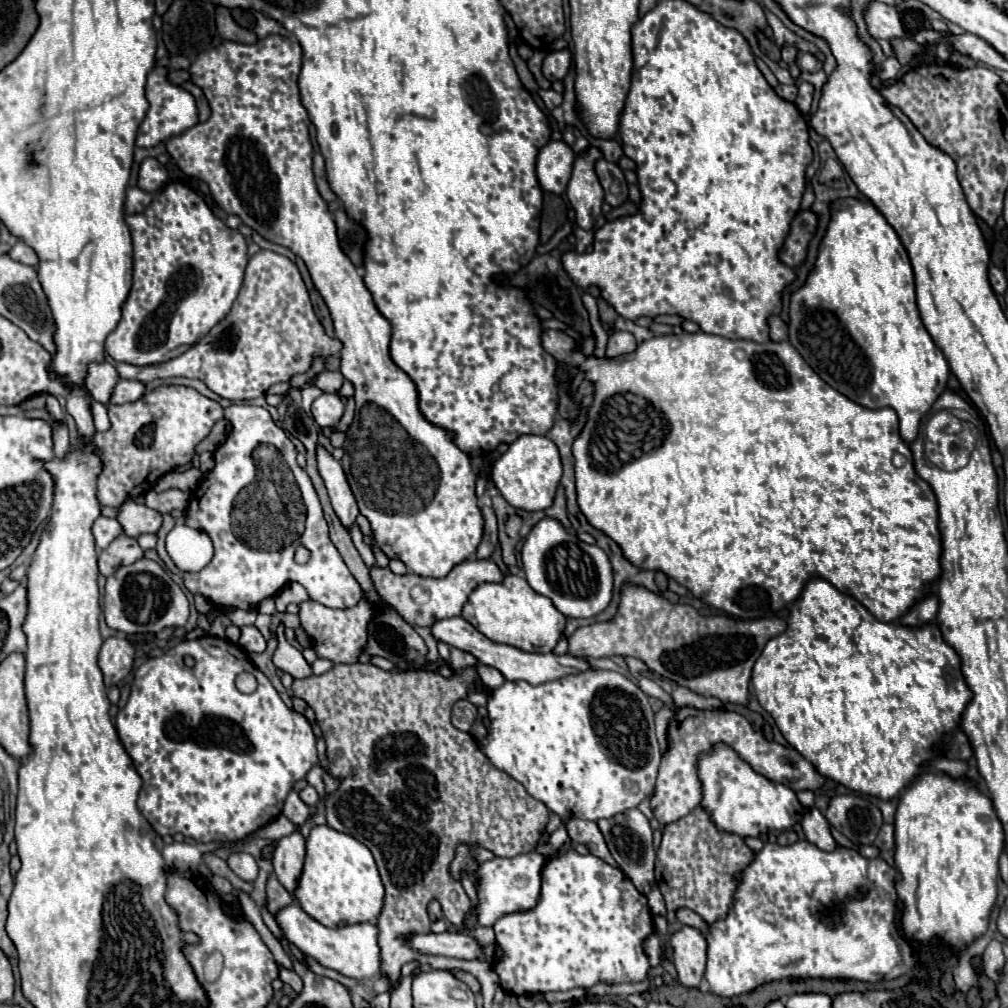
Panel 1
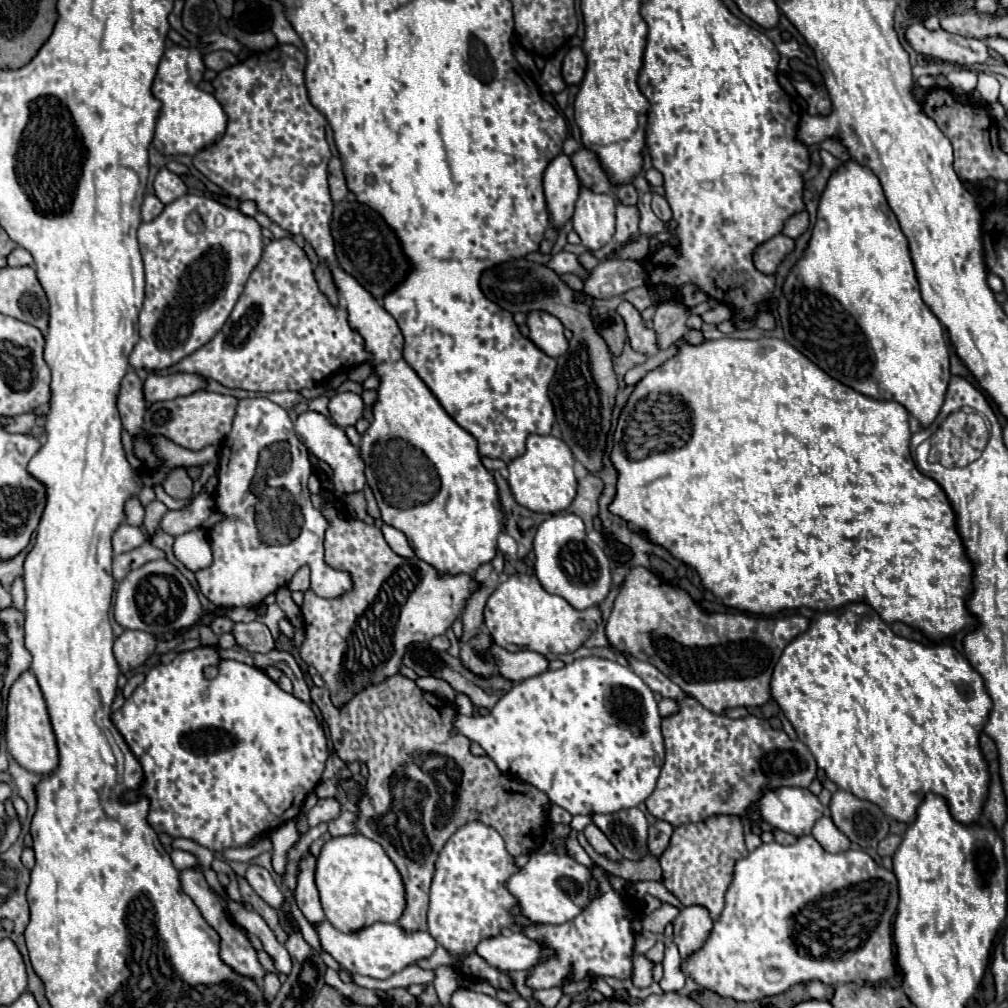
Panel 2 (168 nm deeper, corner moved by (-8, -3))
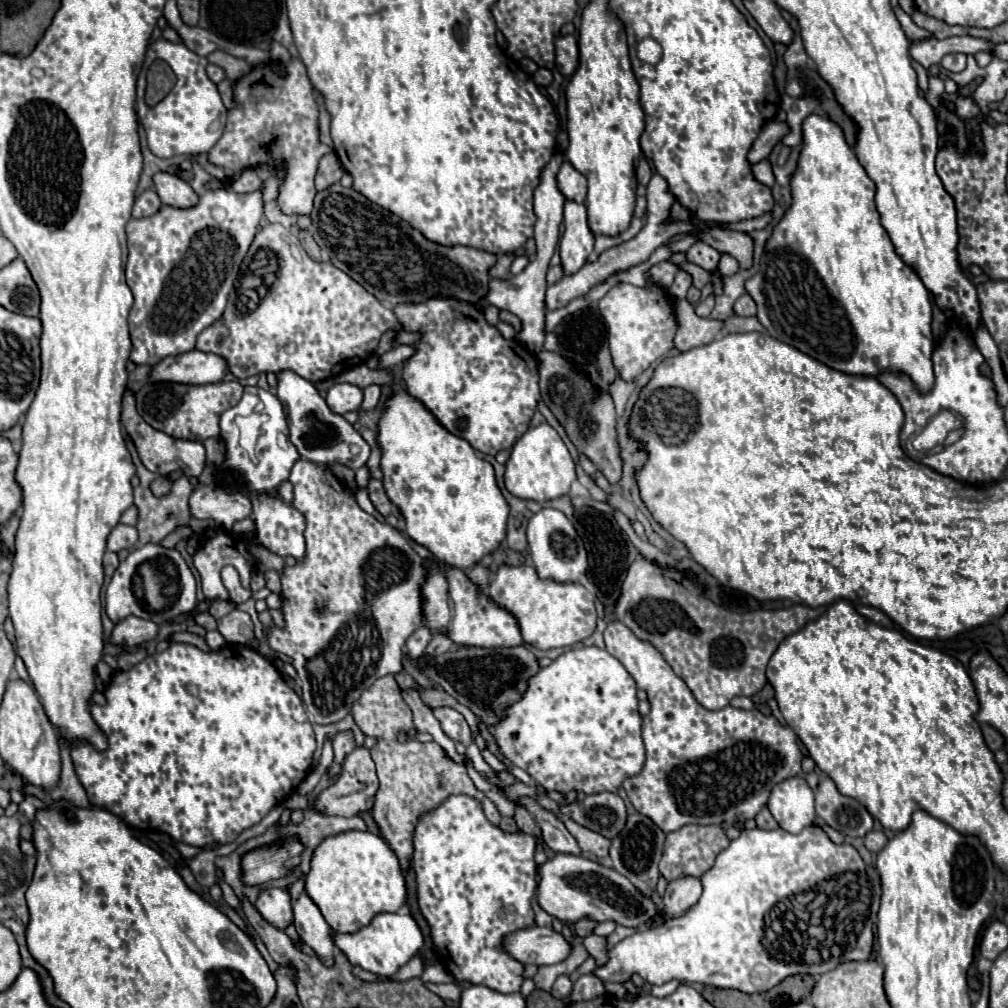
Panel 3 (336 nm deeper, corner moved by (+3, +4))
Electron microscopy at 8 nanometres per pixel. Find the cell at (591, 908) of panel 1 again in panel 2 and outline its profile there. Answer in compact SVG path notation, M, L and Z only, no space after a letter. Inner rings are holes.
M593 865L589 867L593 873L593 879L597 881L599 895L591 899L591 903L571 921L561 925L545 925L545 923L533 923L523 929L523 933L537 941L545 949L553 949L553 957L547 957L545 961L537 963L529 977L527 987L531 989L551 989L551 987L563 987L567 983L577 983L585 979L587 975L591 979L597 977L615 977L615 979L629 979L633 975L633 955L635 955L635 931L631 929L631 923L643 915L641 901L617 893L609 883L609 873Z

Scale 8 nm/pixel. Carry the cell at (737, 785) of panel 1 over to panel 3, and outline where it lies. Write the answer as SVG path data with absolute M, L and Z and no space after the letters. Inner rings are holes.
M802 776L788 778L780 782L780 786L774 786L768 806L778 826L792 834L798 834L816 820L814 792Z

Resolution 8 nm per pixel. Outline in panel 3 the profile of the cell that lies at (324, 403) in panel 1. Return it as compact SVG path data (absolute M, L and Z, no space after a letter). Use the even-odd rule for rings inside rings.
M334 384L326 394L326 402L336 414L360 410L362 398L364 398L362 388L358 388L354 384Z

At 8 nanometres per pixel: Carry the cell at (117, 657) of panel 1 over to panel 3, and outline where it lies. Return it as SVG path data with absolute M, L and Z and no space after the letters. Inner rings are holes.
M128 616L114 626L112 642L118 646L138 646L152 640L158 634L158 626L152 620Z

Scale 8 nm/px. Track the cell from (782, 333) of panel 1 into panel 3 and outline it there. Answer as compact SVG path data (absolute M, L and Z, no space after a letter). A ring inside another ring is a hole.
M744 294L744 296L740 296L740 298L736 300L734 312L736 312L738 316L754 316L754 314L756 314L756 304L754 304L754 300L752 300L748 294Z

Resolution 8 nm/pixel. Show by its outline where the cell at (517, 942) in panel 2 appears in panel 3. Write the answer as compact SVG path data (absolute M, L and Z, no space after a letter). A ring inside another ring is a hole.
M524 928L504 940L504 948L524 964L558 964L572 952L572 944L552 928Z

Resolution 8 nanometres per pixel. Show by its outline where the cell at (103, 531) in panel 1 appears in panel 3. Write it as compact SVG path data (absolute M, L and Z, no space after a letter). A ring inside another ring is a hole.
M118 524L112 534L108 536L108 550L120 552L124 548L134 548L138 544L138 530L134 526Z

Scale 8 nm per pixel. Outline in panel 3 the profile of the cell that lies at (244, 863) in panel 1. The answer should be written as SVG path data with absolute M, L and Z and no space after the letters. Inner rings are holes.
M280 888L262 890L256 900L256 910L262 914L266 922L276 926L278 930L286 930L294 924L294 910L292 910L292 896Z

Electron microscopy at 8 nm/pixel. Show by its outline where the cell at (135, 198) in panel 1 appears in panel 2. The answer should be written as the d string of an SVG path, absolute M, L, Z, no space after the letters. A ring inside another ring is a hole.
M145 195L143 205L141 205L141 219L143 219L143 221L155 219L155 217L163 211L163 207L165 207L165 205L163 205L155 195Z

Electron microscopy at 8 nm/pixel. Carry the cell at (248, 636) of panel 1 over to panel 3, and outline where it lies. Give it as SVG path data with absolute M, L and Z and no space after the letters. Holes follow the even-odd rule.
M232 610L228 616L218 620L218 632L228 644L248 644L254 640L254 626L246 612Z

